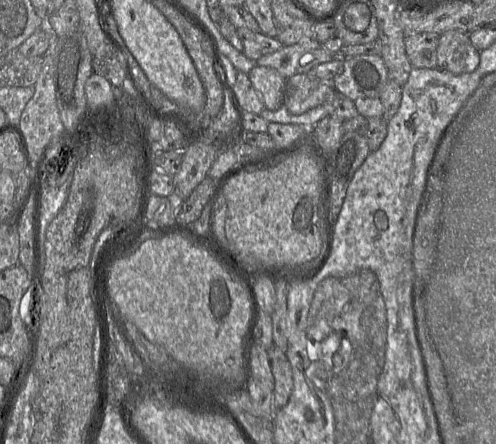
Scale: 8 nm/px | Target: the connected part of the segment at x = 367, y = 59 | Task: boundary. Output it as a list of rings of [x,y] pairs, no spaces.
[[[358,55],[344,59],[343,72],[333,81],[335,90],[351,100],[380,97],[390,79],[380,55]]]

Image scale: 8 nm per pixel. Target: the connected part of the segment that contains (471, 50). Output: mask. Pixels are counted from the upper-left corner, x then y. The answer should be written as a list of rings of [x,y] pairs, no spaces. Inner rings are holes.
[[[448,30],[439,35],[437,67],[453,74],[471,73],[477,69],[480,51],[470,41],[468,33]]]

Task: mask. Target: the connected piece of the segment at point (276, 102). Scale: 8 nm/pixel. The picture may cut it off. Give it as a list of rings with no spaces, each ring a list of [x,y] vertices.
[[[256,65],[248,76],[265,108],[275,111],[284,104],[286,79],[277,70]]]

